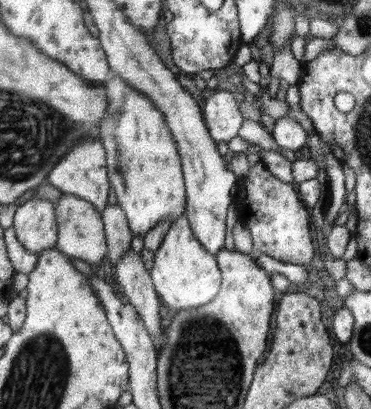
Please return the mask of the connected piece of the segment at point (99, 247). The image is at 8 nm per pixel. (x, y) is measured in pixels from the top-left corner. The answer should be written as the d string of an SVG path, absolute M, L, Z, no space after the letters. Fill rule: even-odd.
M66 193L60 195L58 202L54 203L54 210L57 220L55 248L77 263L83 260L100 269L103 260L108 259L108 246L100 212L87 200Z

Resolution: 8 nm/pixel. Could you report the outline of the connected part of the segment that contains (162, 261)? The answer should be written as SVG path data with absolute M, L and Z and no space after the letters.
M185 215L172 222L162 244L155 251L154 263L149 272L161 303L176 312L209 304L221 286L221 270L215 255L198 242Z

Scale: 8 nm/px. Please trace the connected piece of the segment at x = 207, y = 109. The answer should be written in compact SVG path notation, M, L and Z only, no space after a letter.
M215 90L214 94L204 102L202 112L210 136L216 142L228 143L231 138L238 136L244 118L232 92Z

